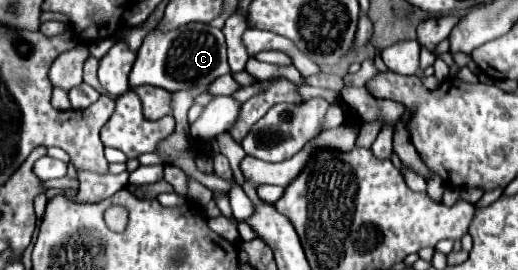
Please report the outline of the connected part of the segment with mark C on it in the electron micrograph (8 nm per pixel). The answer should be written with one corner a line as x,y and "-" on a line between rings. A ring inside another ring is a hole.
189,23
181,29
169,33
151,31
143,45
139,47
135,65
129,73
129,85
159,85
167,91
183,89
179,85
207,87
217,77
229,73
227,65
227,45
221,29
215,29
205,23

